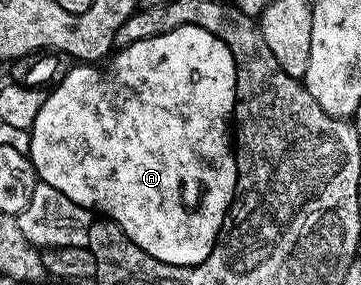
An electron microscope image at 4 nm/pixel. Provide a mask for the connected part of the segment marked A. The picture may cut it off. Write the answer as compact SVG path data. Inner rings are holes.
M183 24L169 32L123 45L119 50L113 51L99 67L92 62L80 62L72 67L76 68L69 72L67 69L55 81L51 89L53 92L49 91L45 95L30 129L27 156L32 160L38 180L54 186L55 190L60 190L79 206L89 208L93 213L115 222L124 231L126 238L130 238L134 246L146 250L150 258L158 258L158 262L183 268L193 268L195 264L200 264L214 250L224 215L232 205L232 195L236 192L236 154L234 136L230 131L230 121L236 111L236 67L230 46L222 42L222 38L210 34L210 30L202 30L202 26Z

